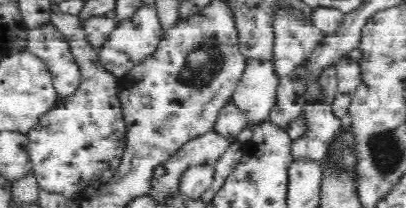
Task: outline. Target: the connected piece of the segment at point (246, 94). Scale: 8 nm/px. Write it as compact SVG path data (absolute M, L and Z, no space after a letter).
M247 58L243 74L234 88L231 103L245 113L251 127L268 120L277 102L280 76L271 59Z

